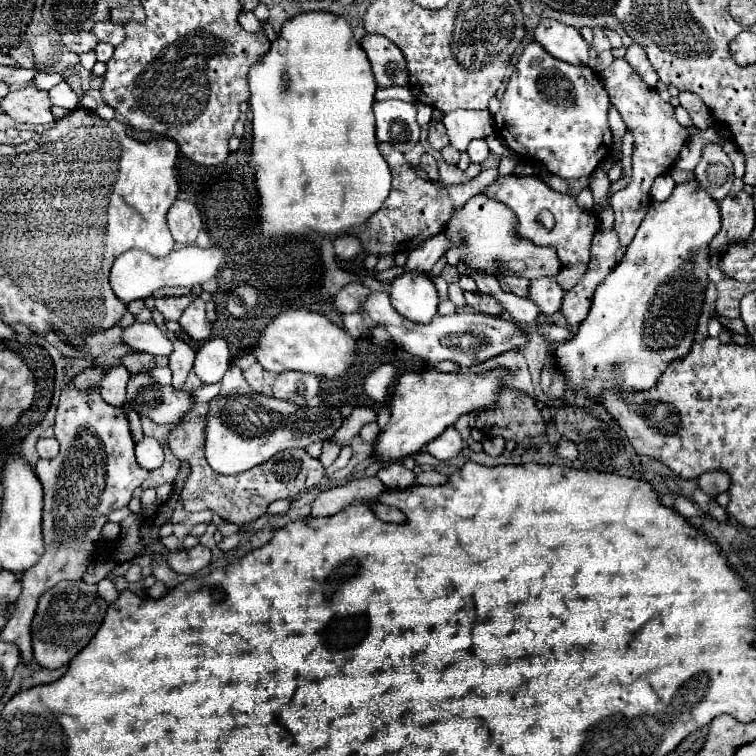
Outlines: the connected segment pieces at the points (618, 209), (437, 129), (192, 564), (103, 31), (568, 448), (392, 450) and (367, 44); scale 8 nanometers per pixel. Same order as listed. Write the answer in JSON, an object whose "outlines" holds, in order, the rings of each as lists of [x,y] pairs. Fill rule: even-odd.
{"outlines":[[[[613,60],[613,64],[607,70],[603,70],[599,76],[609,92],[611,104],[619,110],[619,114],[623,116],[627,128],[633,132],[633,138],[635,138],[631,182],[623,190],[615,192],[611,198],[611,206],[615,212],[615,232],[621,238],[621,246],[629,246],[643,216],[647,214],[647,208],[651,202],[649,190],[653,180],[673,168],[681,148],[689,138],[689,132],[681,128],[679,122],[675,120],[673,106],[661,100],[655,88],[649,88],[625,60]]],[[[429,122],[429,144],[435,150],[443,150],[449,144],[443,122]]],[[[195,546],[191,550],[177,550],[177,552],[167,552],[165,554],[167,564],[171,566],[171,570],[179,572],[179,574],[195,574],[201,568],[205,568],[211,562],[211,550],[207,546]]],[[[99,22],[99,24],[95,24],[93,32],[99,36],[101,42],[109,42],[113,46],[119,46],[125,40],[125,28],[123,28],[123,24]]],[[[559,438],[557,454],[561,458],[565,458],[565,460],[575,460],[577,458],[577,446],[571,440],[567,440],[567,438]]],[[[435,370],[399,374],[391,390],[391,418],[373,444],[373,458],[381,464],[389,464],[405,456],[417,454],[445,428],[453,426],[459,420],[459,416],[469,414],[475,408],[493,404],[495,402],[493,394],[501,386],[505,386],[505,382],[501,380],[499,370],[479,376],[461,374],[461,372],[441,374]]],[[[367,34],[361,46],[371,62],[379,88],[409,86],[409,70],[403,52],[385,36]]]]}

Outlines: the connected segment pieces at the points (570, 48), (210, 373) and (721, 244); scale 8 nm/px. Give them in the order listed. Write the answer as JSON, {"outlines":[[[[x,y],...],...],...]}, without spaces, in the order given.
{"outlines":[[[[545,18],[535,28],[533,36],[551,56],[573,66],[585,66],[589,60],[589,44],[583,40],[577,28]]],[[[211,338],[203,344],[203,348],[195,356],[193,372],[203,384],[217,384],[221,382],[225,370],[229,368],[231,356],[229,348],[223,338]]],[[[745,192],[729,194],[719,202],[721,210],[721,230],[711,240],[713,254],[721,254],[731,242],[745,242],[755,226],[753,198]]]]}

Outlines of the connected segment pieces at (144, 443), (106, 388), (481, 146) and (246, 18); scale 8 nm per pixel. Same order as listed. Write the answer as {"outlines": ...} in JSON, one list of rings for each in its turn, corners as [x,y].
{"outlines":[[[[143,436],[135,444],[135,458],[137,458],[137,464],[145,470],[159,468],[163,464],[163,448],[161,448],[159,440]]],[[[117,366],[113,370],[109,370],[101,384],[99,384],[99,390],[101,390],[101,396],[107,404],[115,406],[115,400],[123,400],[125,398],[125,386],[127,386],[127,376],[129,376],[129,370],[123,368],[123,366]]],[[[473,140],[473,142],[467,146],[465,152],[469,154],[471,162],[477,162],[477,164],[481,164],[481,162],[489,156],[489,148],[487,148],[487,142],[485,142],[485,140]]],[[[241,12],[239,18],[237,18],[237,22],[241,24],[241,28],[245,32],[257,32],[261,28],[261,22],[255,18],[253,12]]]]}

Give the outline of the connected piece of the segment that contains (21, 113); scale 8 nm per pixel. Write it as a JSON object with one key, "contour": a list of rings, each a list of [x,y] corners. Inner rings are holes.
{"contour":[[[35,86],[9,92],[1,100],[1,110],[13,120],[27,124],[49,124],[55,120],[51,114],[49,94],[45,90],[37,90]]]}

